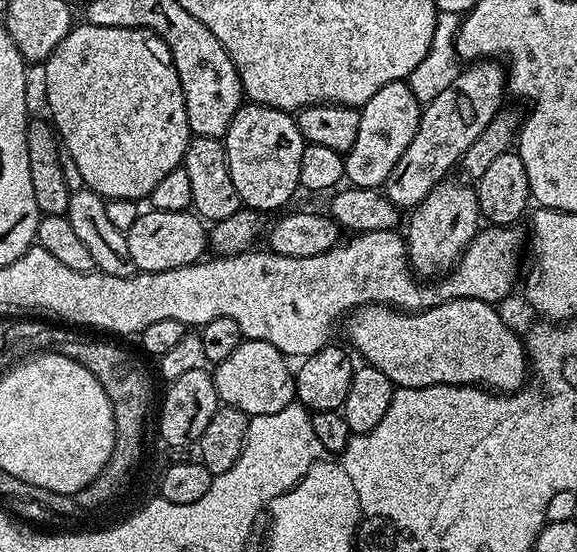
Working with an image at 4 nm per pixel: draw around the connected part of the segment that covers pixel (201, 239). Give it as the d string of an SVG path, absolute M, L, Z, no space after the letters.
M150 208L144 209L139 215L137 224L125 231L129 244L129 256L136 271L152 274L153 272L169 272L169 268L185 268L204 257L203 249L209 246L209 230L202 218L191 210L181 212L161 212Z

